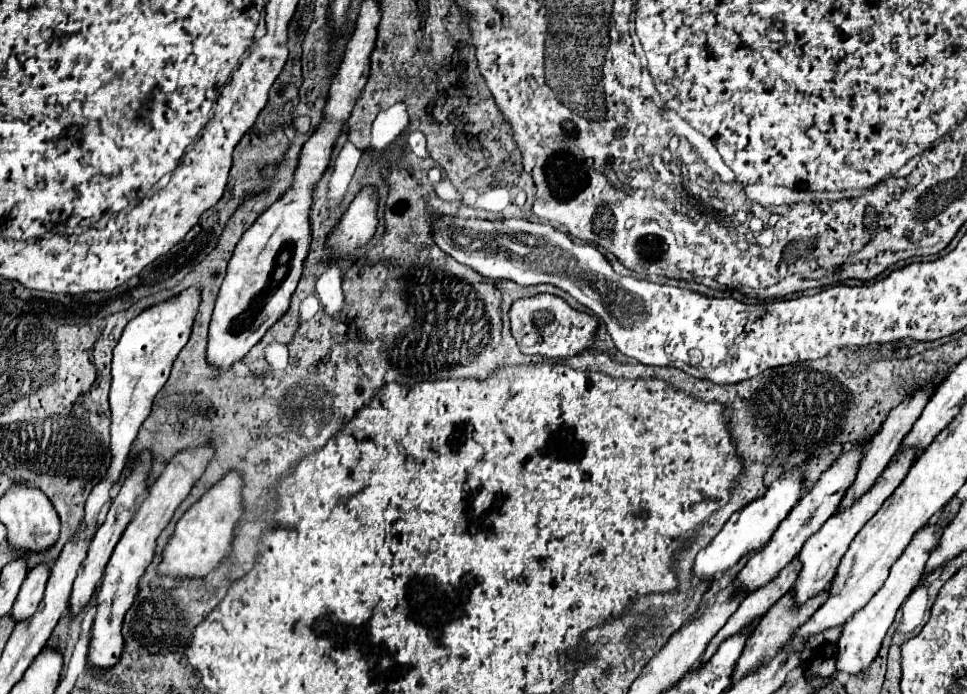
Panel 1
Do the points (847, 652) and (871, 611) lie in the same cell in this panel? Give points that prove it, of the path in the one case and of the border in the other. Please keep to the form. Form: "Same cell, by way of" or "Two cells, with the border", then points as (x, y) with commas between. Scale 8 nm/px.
Same cell, by way of (859, 632)

